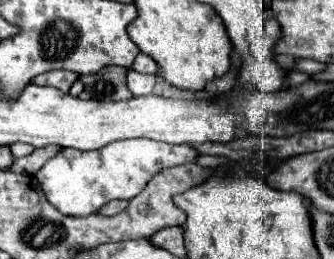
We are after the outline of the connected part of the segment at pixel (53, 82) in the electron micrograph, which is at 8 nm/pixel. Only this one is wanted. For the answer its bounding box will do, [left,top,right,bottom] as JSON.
[32,69,76,91]

